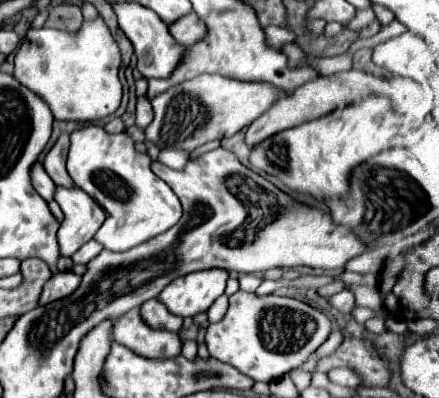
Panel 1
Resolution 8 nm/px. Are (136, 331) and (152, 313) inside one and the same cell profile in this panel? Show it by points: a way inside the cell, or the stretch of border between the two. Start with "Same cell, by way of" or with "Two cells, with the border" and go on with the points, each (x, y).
Two cells, with the border (138, 308), (142, 322), (145, 322), (146, 326), (154, 330), (165, 330), (172, 332), (172, 334), (179, 334)

